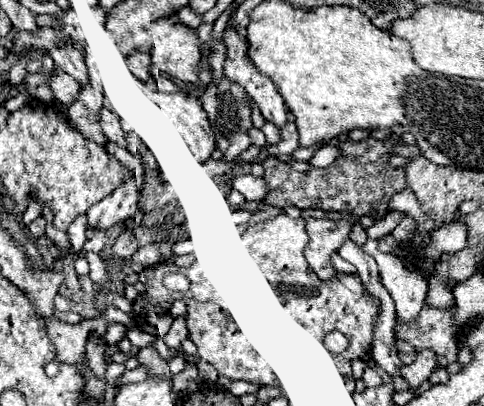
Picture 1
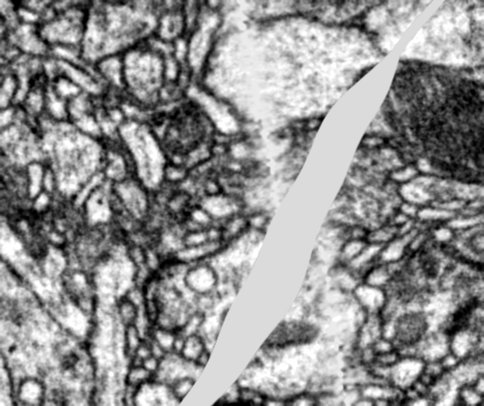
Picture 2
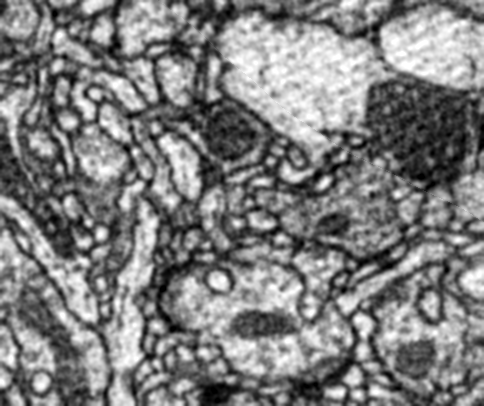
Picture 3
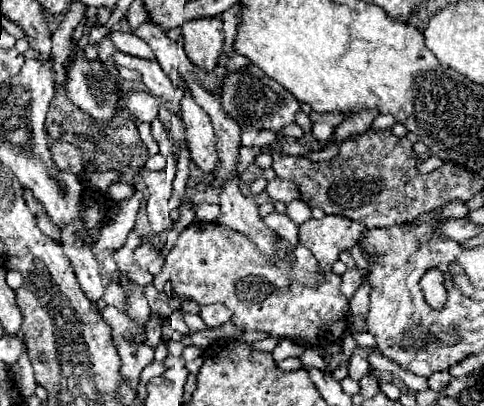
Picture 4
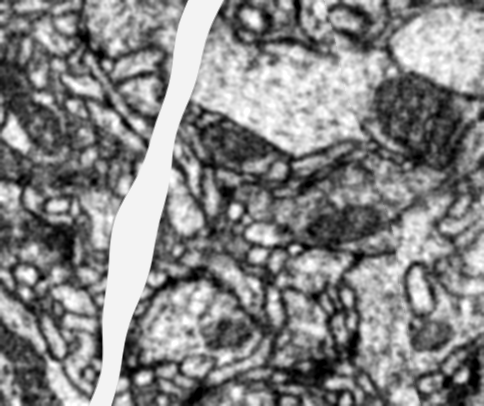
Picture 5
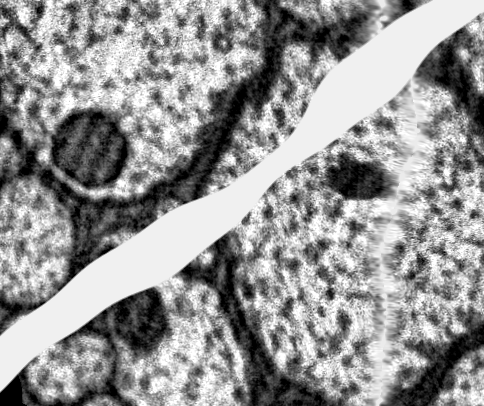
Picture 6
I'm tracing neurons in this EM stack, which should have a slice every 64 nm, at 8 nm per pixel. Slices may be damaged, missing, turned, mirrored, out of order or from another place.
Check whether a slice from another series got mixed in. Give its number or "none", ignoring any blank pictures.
6

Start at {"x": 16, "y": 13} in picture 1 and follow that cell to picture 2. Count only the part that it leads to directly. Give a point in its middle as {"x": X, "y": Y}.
{"x": 26, "y": 38}

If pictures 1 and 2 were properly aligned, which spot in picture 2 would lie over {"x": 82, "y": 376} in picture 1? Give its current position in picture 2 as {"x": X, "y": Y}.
{"x": 102, "y": 368}

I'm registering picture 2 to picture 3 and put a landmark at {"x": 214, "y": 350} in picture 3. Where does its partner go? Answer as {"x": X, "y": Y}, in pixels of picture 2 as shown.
{"x": 200, "y": 350}

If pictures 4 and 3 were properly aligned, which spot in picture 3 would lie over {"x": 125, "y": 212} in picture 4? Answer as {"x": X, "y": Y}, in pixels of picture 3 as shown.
{"x": 110, "y": 233}

